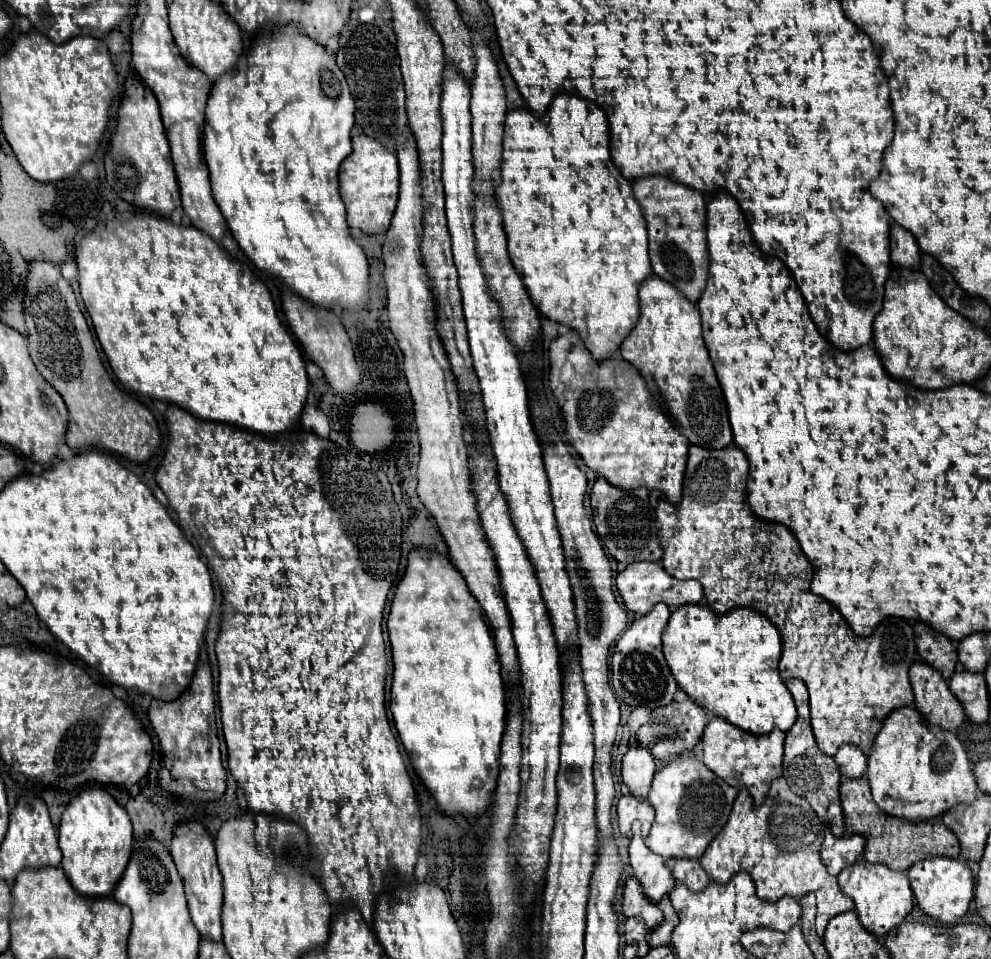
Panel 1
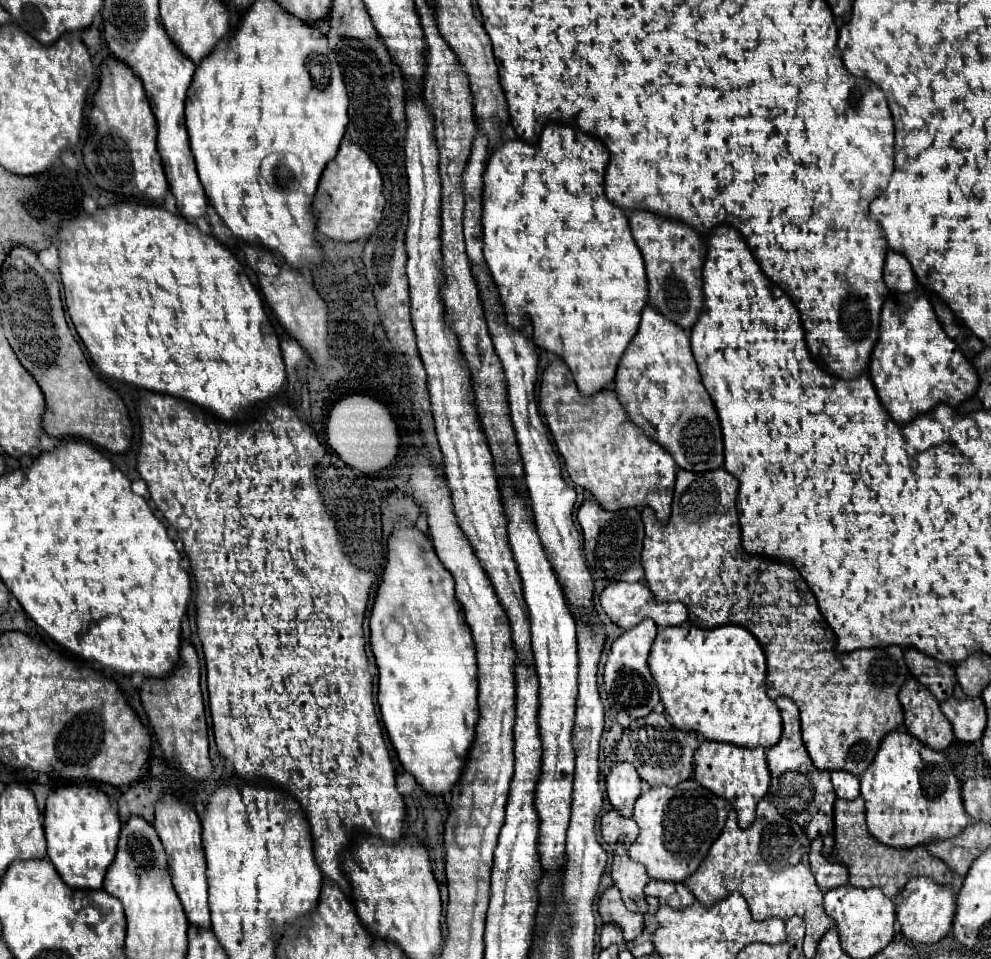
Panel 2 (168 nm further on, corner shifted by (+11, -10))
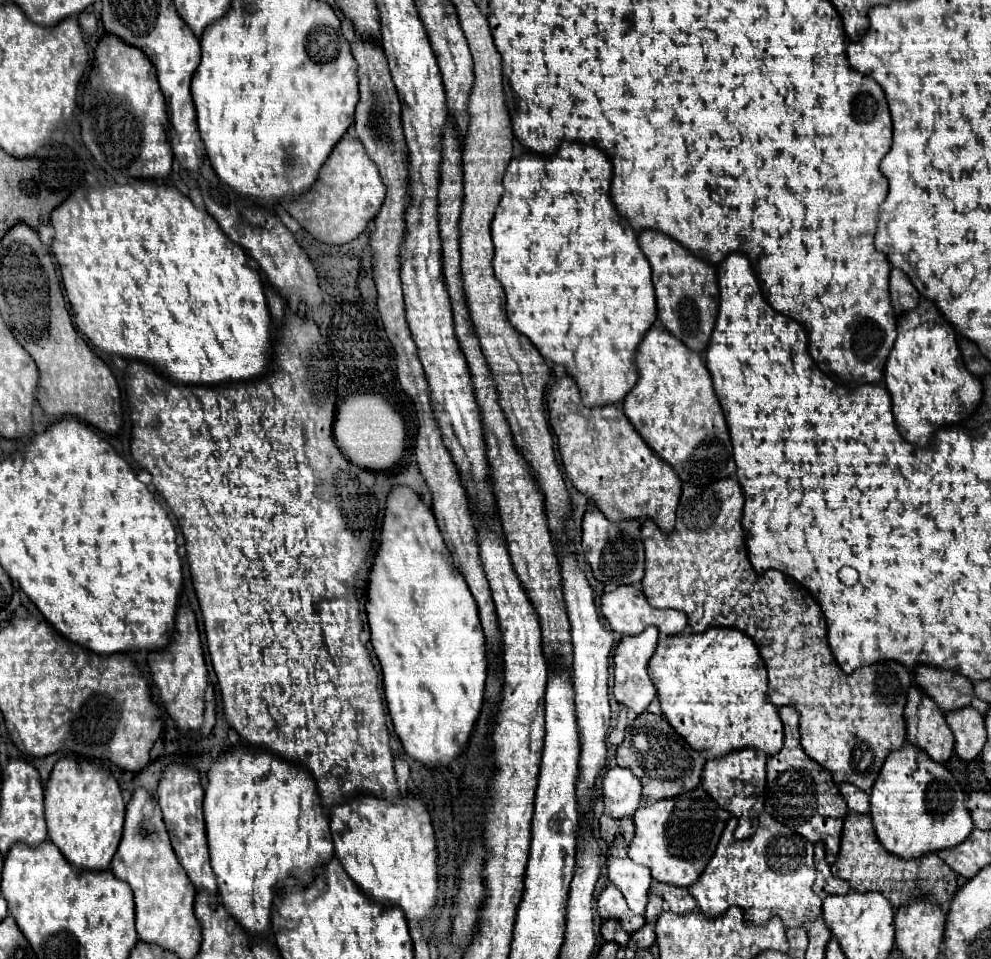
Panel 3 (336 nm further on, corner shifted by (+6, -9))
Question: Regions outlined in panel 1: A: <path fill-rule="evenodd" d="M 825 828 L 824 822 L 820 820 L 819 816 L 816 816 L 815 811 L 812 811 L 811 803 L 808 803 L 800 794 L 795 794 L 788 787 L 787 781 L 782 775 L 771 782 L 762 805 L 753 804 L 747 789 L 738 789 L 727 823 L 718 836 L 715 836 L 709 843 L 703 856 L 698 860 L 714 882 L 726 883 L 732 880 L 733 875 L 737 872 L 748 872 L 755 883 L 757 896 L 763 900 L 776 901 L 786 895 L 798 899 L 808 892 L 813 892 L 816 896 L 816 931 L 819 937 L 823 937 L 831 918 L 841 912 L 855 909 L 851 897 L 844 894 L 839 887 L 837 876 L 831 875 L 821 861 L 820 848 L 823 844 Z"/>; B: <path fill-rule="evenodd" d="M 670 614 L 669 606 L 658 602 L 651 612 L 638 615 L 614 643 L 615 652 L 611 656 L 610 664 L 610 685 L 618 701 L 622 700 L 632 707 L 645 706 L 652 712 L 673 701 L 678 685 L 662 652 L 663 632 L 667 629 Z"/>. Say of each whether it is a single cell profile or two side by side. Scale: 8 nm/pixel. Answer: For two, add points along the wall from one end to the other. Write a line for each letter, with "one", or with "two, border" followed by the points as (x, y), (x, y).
A: one
B: one

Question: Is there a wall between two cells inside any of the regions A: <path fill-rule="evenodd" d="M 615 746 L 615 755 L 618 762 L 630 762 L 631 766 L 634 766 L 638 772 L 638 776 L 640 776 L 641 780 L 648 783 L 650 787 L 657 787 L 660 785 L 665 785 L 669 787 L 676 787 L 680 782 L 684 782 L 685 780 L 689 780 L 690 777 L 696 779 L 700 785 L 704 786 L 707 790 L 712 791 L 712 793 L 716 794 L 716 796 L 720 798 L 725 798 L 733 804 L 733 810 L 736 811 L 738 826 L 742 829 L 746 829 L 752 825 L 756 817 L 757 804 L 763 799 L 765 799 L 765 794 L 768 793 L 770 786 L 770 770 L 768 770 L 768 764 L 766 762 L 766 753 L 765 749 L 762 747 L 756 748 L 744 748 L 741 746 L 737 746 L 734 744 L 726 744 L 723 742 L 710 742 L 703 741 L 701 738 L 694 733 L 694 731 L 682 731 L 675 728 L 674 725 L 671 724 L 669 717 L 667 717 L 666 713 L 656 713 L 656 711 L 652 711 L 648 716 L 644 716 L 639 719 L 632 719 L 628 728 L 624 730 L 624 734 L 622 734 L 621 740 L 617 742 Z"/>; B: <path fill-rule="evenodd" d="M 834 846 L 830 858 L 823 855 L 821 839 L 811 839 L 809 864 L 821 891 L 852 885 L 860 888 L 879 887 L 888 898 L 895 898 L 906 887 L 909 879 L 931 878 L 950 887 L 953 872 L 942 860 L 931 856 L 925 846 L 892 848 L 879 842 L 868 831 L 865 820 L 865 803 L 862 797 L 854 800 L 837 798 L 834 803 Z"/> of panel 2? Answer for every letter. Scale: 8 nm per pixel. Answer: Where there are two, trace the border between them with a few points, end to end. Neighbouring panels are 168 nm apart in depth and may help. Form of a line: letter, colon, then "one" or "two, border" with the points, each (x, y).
A: two, border (702, 740), (693, 756), (693, 776)
B: two, border (829, 859), (839, 862), (847, 870), (849, 884)

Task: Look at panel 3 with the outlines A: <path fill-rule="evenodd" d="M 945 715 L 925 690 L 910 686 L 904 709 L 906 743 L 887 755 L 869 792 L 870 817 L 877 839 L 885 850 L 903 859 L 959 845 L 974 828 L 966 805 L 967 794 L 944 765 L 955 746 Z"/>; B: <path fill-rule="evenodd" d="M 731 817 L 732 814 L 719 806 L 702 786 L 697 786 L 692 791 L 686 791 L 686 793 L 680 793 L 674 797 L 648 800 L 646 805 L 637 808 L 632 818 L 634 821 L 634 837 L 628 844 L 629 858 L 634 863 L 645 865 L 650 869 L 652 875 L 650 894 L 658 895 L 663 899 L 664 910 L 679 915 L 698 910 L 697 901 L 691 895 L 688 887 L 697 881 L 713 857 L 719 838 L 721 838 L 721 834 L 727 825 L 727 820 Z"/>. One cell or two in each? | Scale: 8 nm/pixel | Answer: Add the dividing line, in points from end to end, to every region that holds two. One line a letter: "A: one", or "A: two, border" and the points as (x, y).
A: two, border (906, 742), (915, 744), (932, 760), (943, 764)
B: two, border (652, 880), (655, 879), (676, 886), (687, 887)

